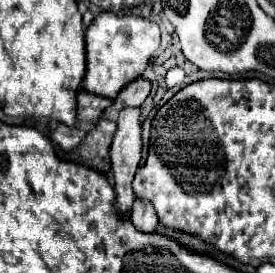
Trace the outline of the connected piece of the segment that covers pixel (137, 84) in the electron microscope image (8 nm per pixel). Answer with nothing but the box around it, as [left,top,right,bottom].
[103,78,151,118]

